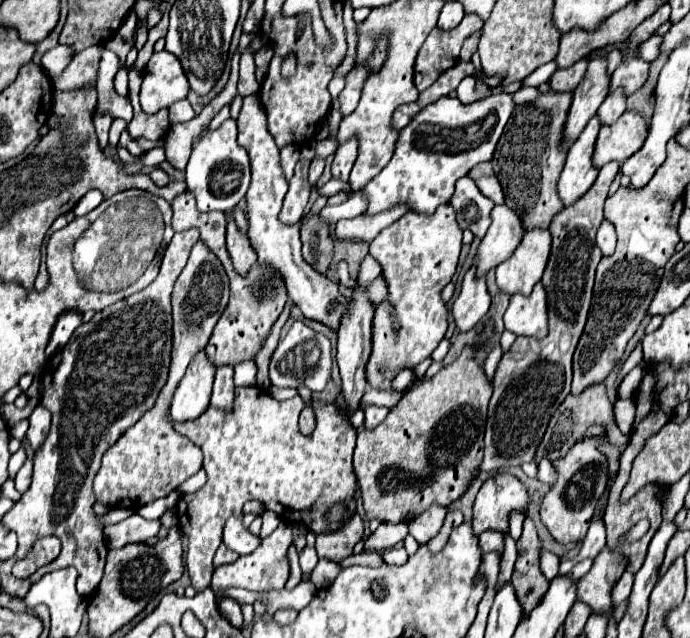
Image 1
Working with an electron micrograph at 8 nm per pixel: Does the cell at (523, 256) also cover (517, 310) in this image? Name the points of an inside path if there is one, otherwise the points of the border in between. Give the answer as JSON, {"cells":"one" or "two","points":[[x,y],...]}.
{"cells":"two","points":[[511,296],[516,293],[528,296],[532,293],[536,283],[541,282]]}

